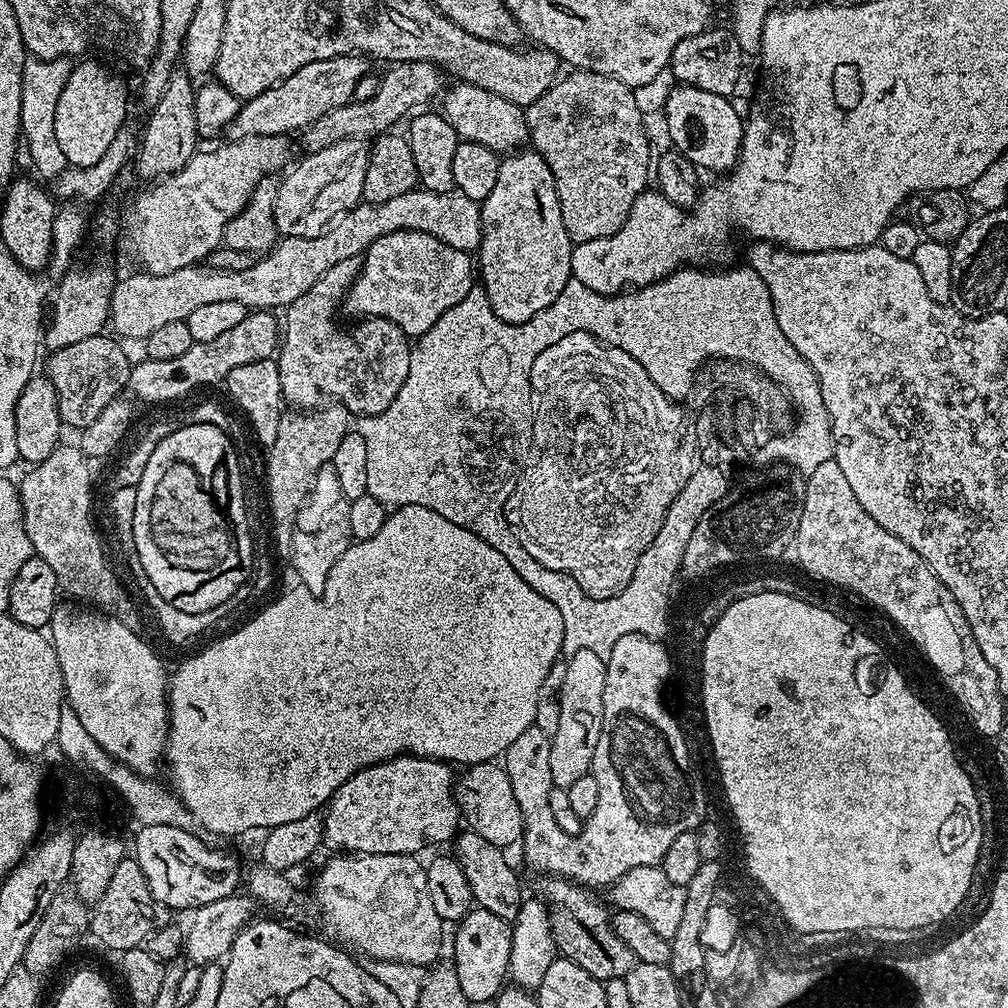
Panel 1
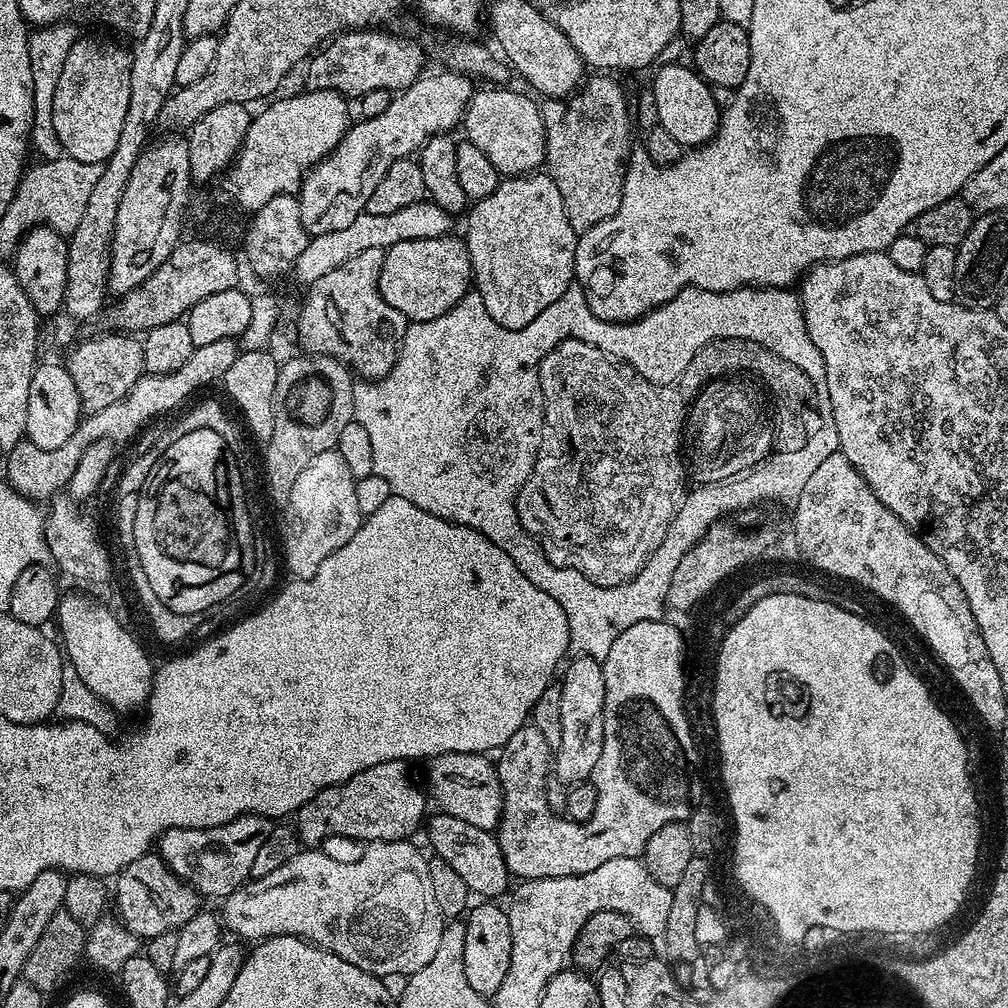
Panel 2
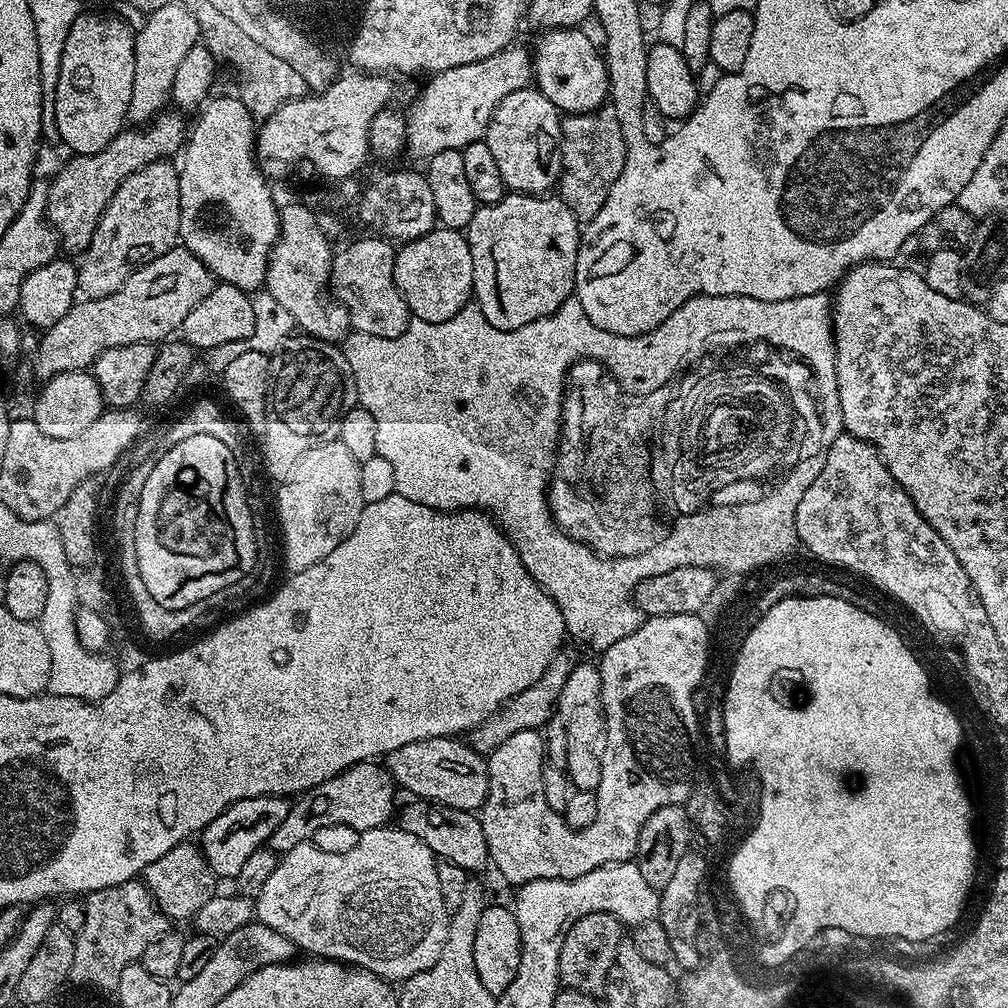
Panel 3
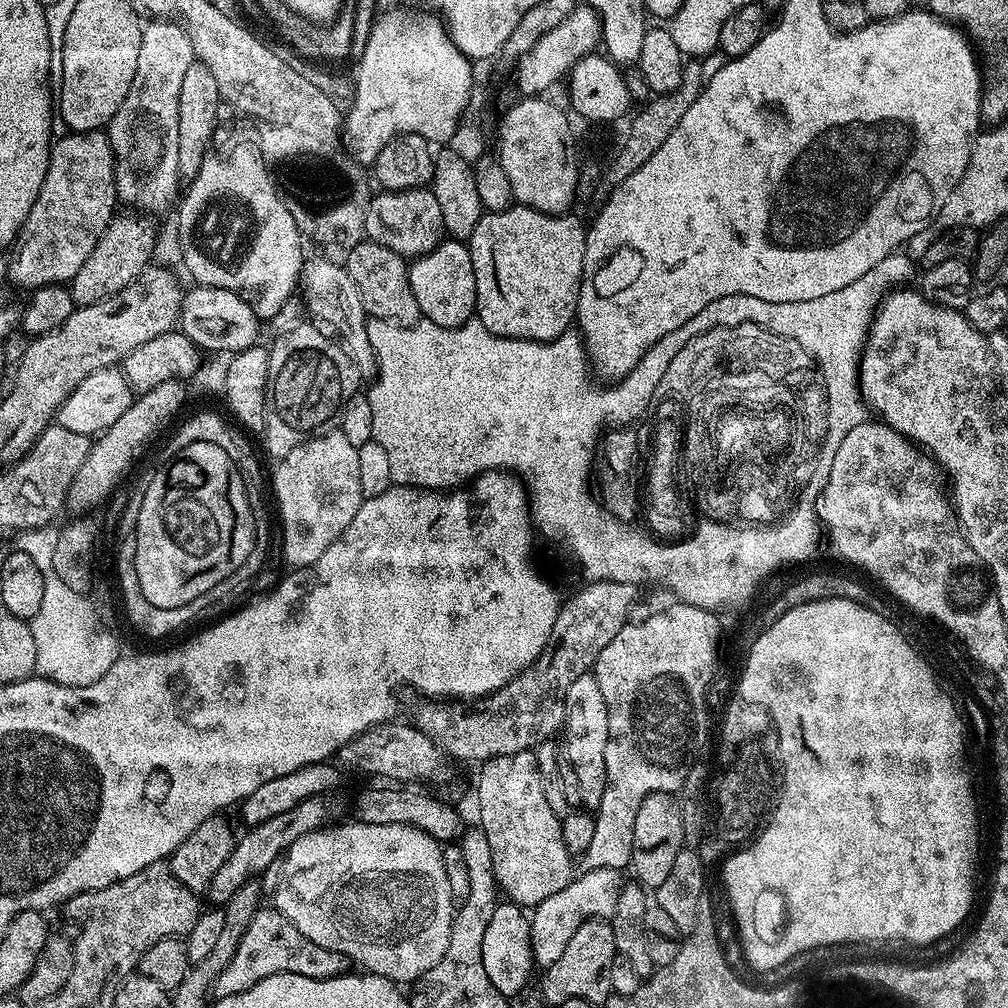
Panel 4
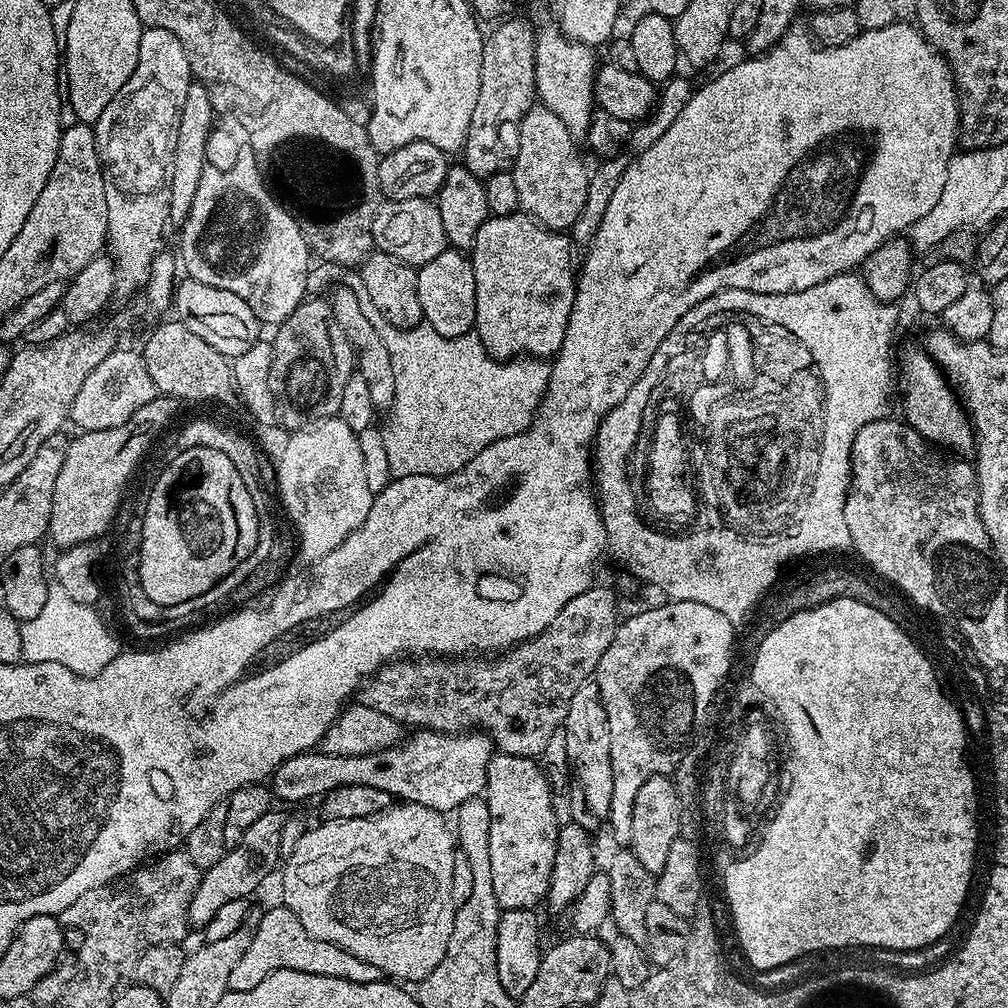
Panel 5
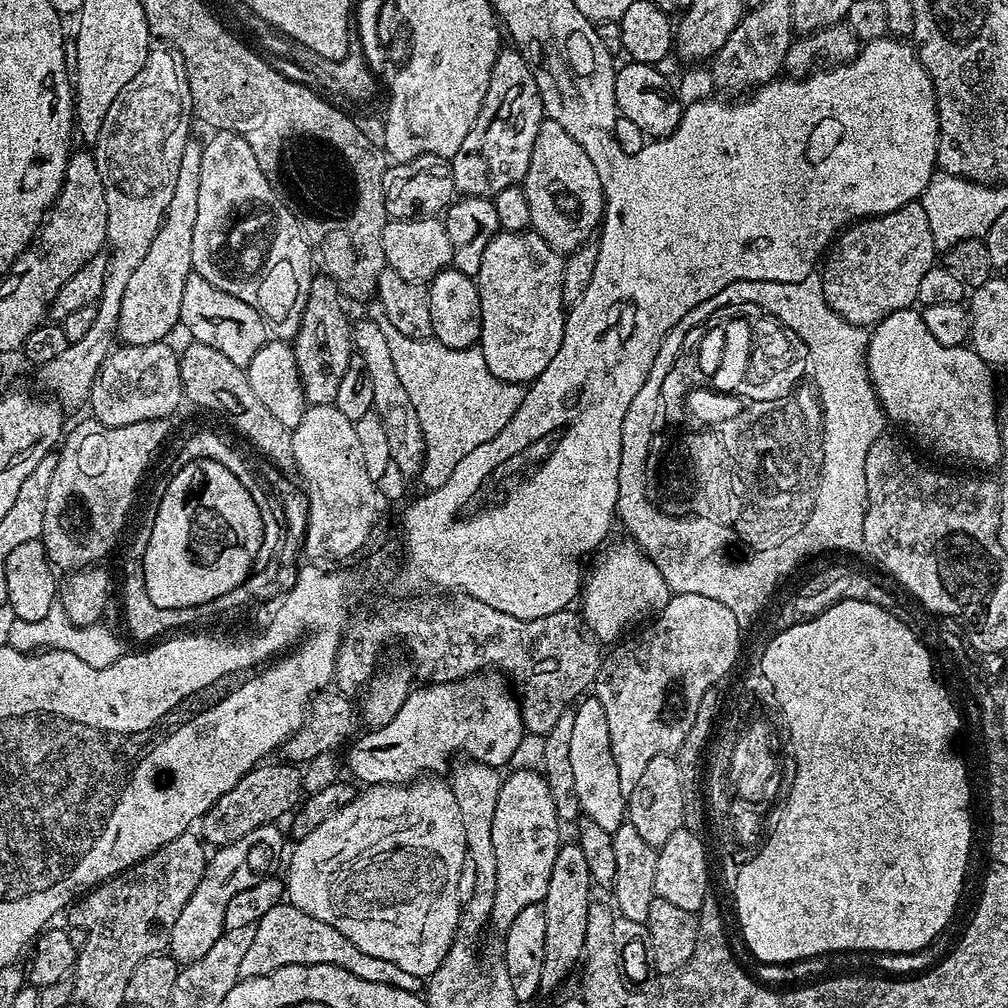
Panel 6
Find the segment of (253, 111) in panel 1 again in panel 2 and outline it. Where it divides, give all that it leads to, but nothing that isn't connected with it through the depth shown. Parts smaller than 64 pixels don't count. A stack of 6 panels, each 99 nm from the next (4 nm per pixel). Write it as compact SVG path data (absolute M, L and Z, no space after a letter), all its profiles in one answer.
M388 30L342 32L328 41L307 61L308 80L317 92L338 92L345 98L361 98L368 91L404 91L422 75L424 52L416 44L391 36Z

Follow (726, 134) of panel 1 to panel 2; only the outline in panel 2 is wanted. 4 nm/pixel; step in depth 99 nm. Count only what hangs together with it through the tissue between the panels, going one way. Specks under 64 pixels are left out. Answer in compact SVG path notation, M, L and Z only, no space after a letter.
M687 63L663 64L655 69L656 77L652 80L652 104L656 107L655 123L663 127L667 134L685 149L691 150L707 144L720 125L722 104L716 101L717 93L712 85L699 76L695 67Z

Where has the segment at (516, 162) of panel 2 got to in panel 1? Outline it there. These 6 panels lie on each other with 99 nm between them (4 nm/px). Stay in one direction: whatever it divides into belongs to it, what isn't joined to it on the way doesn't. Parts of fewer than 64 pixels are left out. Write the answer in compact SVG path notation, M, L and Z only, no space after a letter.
M463 82L453 83L448 93L445 91L442 114L454 126L456 135L461 140L478 142L498 154L511 154L521 147L520 143L528 140L528 123L524 117L524 108L514 102L506 102L506 98L498 98L498 94L490 94L490 90L482 90L482 86L474 86Z

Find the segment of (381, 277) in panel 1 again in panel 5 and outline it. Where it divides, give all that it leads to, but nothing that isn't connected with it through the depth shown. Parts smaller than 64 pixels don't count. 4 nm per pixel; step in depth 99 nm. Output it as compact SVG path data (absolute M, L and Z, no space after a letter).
M451 246L445 248L442 254L438 254L438 258L416 269L416 281L424 320L434 330L438 330L438 334L454 338L469 335L473 331L476 323L474 270L471 259L463 251Z

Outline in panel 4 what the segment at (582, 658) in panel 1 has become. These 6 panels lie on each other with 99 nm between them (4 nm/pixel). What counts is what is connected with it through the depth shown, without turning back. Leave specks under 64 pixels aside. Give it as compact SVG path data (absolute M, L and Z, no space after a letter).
M591 671L583 672L570 686L564 695L564 752L568 755L566 764L574 770L578 778L579 799L585 800L588 806L599 805L605 790L604 751L608 741L608 707L602 698L602 690L598 690L598 682Z

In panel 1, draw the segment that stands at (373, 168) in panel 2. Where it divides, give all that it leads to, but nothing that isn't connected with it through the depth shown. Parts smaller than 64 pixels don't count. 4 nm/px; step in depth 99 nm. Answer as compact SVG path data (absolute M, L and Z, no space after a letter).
M355 136L354 138L346 138L342 142L334 142L334 146L326 146L326 150L308 152L297 164L295 161L283 173L284 180L282 176L279 181L280 189L274 204L274 222L277 233L281 237L314 238L319 232L339 220L344 213L361 203L364 200L369 151L369 141L363 136Z

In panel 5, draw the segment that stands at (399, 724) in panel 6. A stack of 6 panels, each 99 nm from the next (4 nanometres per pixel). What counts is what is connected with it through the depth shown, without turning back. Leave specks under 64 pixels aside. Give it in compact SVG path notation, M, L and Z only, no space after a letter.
M416 730L413 736L401 739L399 744L383 748L380 752L358 754L357 756L335 756L319 750L303 752L294 758L286 758L277 766L270 777L270 791L277 801L289 800L296 804L299 800L323 798L327 792L338 786L374 786L374 790L386 790L397 801L421 804L436 812L455 813L457 806L485 791L488 782L488 764L494 755L494 745L487 734L473 730L463 734Z

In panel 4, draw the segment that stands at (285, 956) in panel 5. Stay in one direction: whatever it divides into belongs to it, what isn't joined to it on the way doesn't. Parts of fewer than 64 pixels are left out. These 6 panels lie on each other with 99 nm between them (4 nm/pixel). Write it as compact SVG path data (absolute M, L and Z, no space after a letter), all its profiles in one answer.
M261 907L252 915L252 919L243 925L242 931L244 933L241 934L240 941L235 941L228 964L216 975L210 989L213 997L242 994L242 990L250 990L250 986L254 986L262 978L279 972L325 980L328 976L342 976L349 971L350 961L347 956L310 942L310 938L301 934L298 926L289 922L275 907Z

